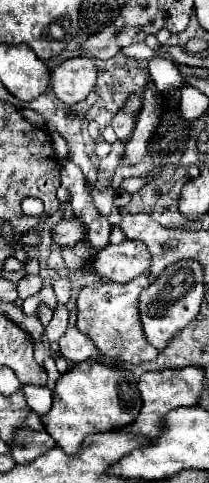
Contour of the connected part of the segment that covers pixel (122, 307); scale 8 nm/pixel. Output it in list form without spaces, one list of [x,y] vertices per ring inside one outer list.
[[[144,273],[142,277],[136,277],[130,283],[118,285],[114,281],[102,281],[102,283],[80,289],[78,301],[76,301],[76,307],[78,307],[76,327],[94,339],[94,343],[102,355],[118,357],[132,365],[138,365],[142,361],[152,361],[158,355],[158,349],[150,347],[150,343],[146,343],[146,337],[142,333],[142,323],[138,317],[138,295],[152,281],[154,281],[154,277]]]

